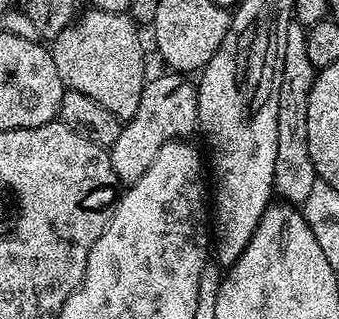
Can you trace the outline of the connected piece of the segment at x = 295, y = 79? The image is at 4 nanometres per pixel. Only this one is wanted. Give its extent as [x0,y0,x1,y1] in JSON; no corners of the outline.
[272,22,318,206]

